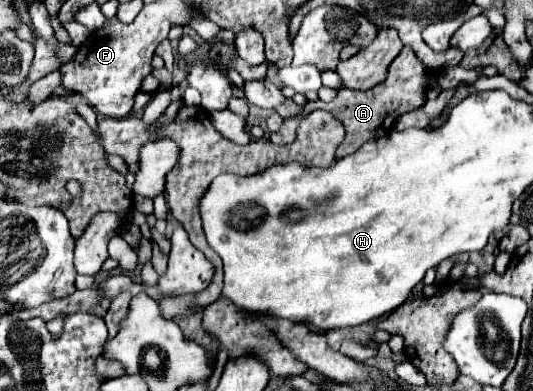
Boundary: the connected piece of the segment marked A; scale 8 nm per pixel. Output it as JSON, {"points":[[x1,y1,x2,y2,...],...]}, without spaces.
{"points":[[404,46,398,58,390,64,388,78,380,82,378,86,370,90,338,90,338,96,330,104,308,102,304,112,314,112,316,108,322,108,322,110,328,110,338,122,344,124,346,138,336,150,336,158,342,158,350,152,356,152,364,142,372,138,378,140,394,124,394,120,400,114,420,108,426,102,426,88,428,88,426,78,428,78,428,70,416,60,414,52,408,46]]}

